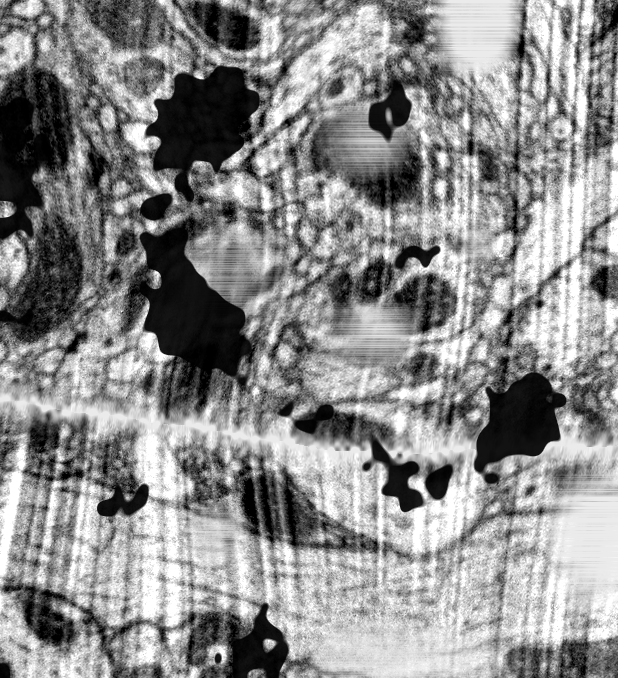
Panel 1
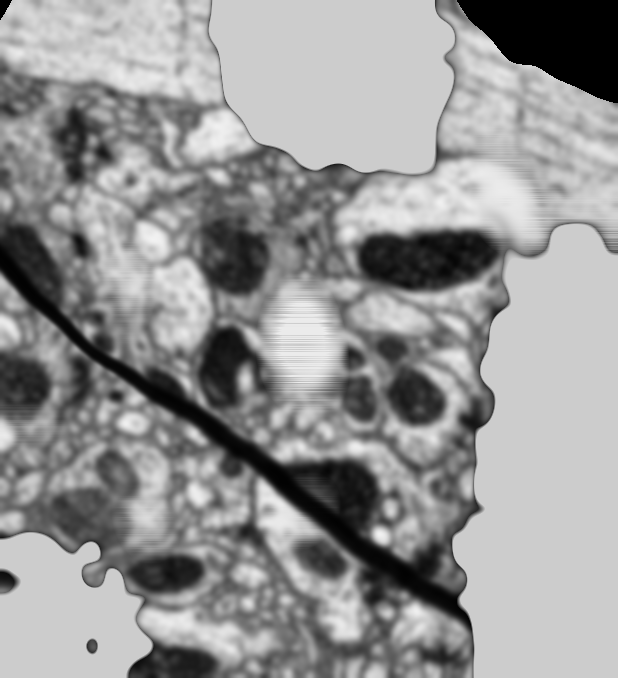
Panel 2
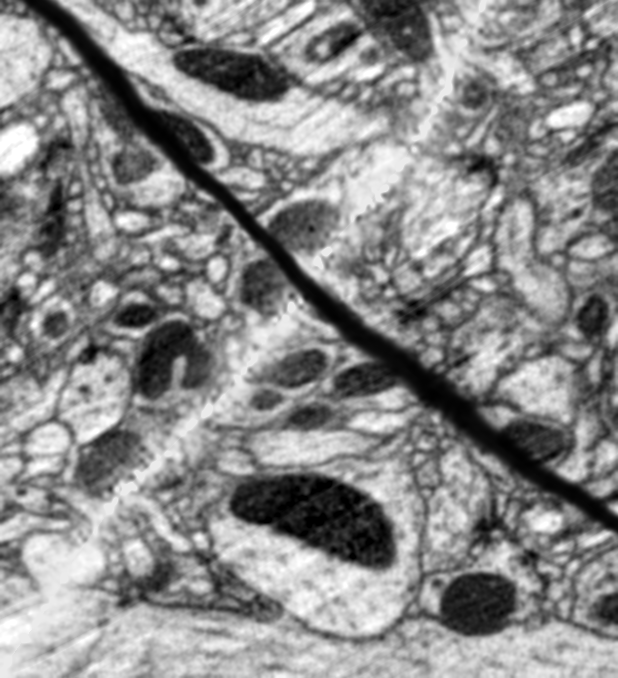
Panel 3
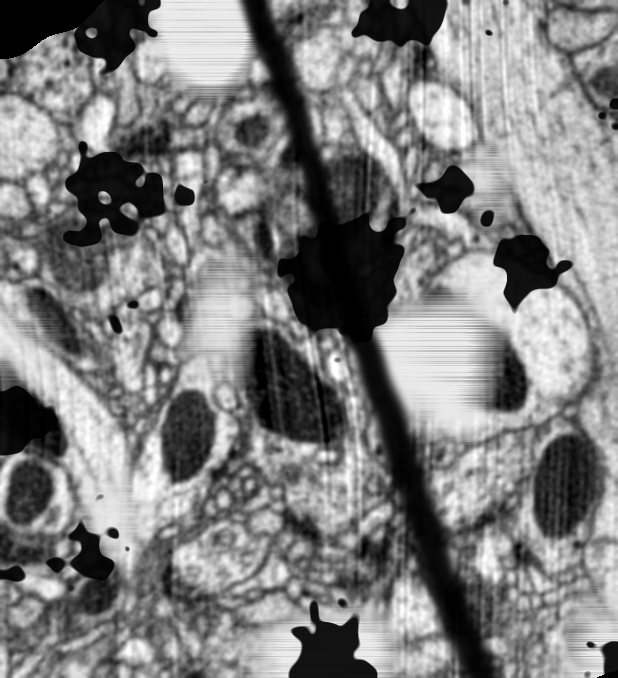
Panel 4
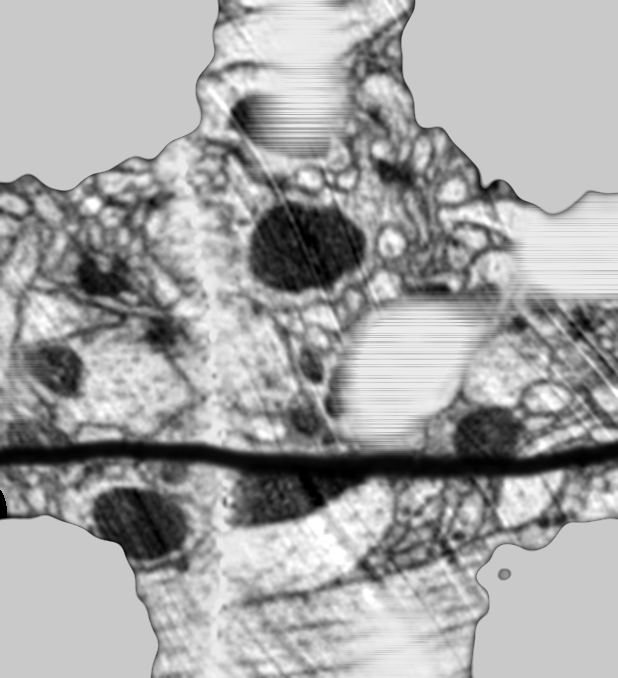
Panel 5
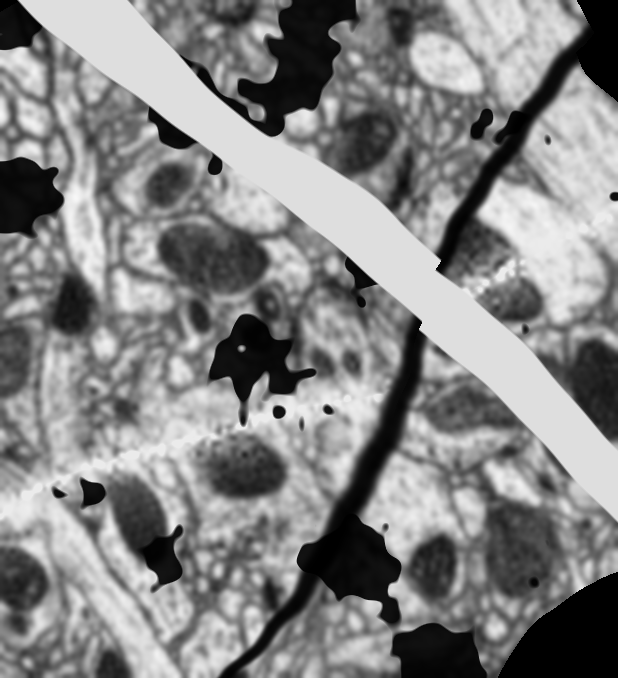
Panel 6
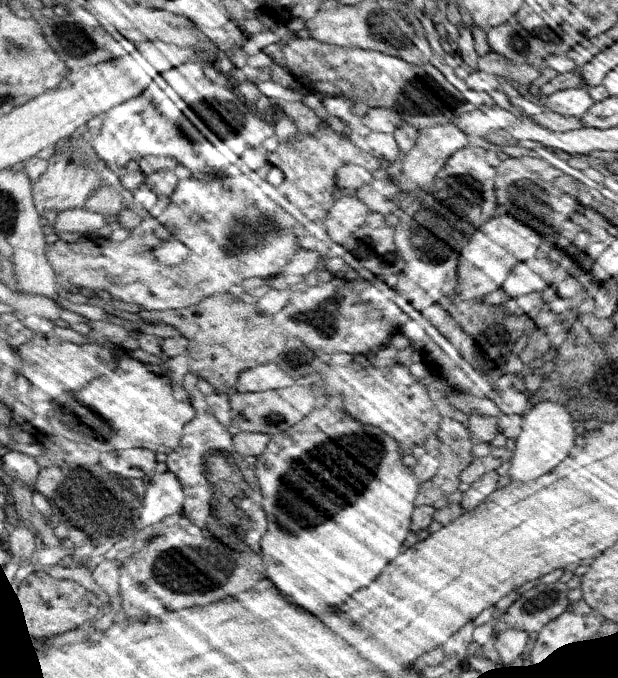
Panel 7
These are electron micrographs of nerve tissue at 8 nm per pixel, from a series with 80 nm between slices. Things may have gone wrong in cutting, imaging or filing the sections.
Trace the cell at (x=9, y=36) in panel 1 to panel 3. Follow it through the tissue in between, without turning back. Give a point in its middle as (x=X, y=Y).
(x=15, y=147)

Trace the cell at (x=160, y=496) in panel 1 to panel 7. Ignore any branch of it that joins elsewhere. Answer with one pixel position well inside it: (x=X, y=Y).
(x=547, y=435)

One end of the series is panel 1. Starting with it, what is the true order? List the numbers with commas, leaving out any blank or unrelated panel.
1, 2, 3, 4, 5, 6, 7

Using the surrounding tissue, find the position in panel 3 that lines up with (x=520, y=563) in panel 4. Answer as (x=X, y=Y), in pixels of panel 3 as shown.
(x=540, y=554)

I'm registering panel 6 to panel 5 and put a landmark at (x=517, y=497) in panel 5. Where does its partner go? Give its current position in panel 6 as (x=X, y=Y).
(x=450, y=69)

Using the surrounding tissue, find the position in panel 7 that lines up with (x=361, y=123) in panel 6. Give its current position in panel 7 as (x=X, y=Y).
(x=505, y=332)

